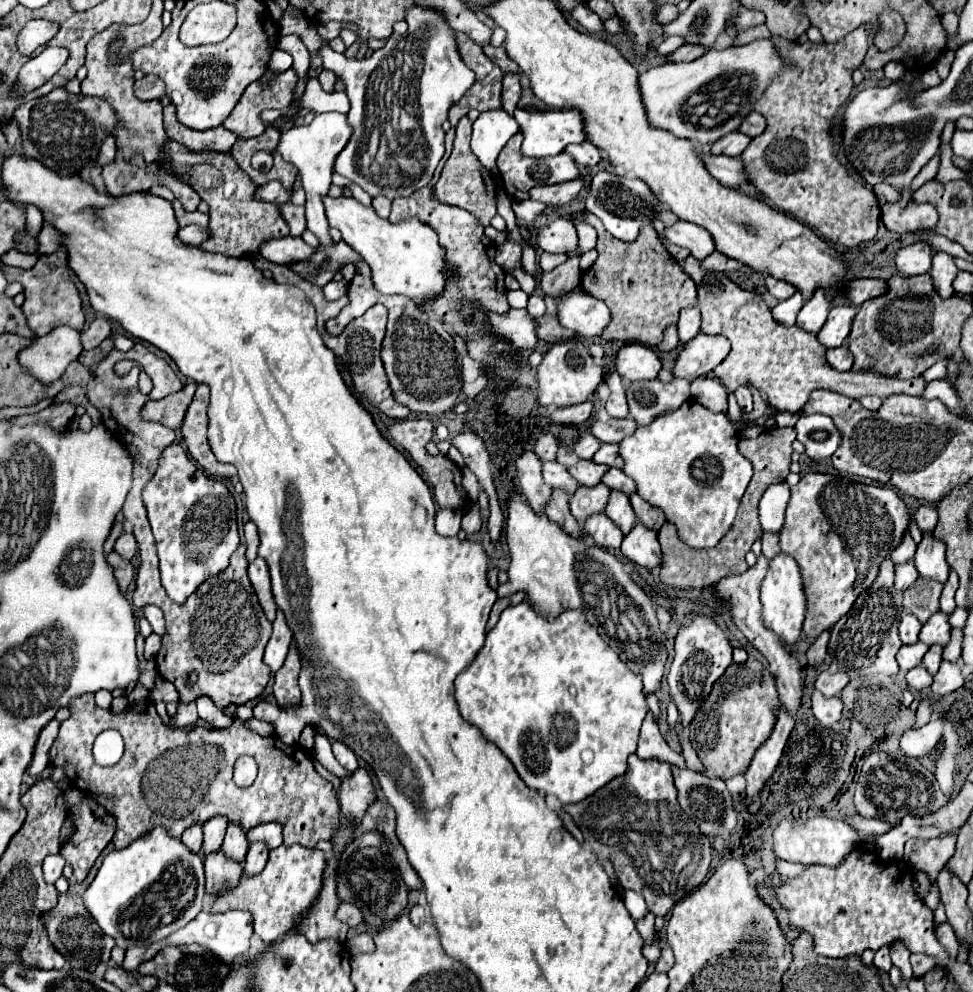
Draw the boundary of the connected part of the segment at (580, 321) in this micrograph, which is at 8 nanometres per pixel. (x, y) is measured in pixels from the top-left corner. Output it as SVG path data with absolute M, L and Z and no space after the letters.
M568 295L568 299L560 301L558 319L582 337L598 337L610 323L610 311L604 301L592 295Z

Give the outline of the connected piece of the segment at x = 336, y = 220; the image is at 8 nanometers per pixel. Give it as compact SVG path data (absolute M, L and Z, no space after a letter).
M326 195L322 203L326 207L330 227L338 229L342 233L342 239L370 265L374 287L380 293L400 293L414 301L426 301L442 293L446 283L444 251L438 245L438 237L430 227L414 217L400 223L390 223L388 219L380 219L372 207L364 207L352 197L332 199Z

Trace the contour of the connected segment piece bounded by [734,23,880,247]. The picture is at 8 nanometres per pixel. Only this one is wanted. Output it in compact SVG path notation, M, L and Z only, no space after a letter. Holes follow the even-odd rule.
M870 23L860 25L838 43L794 43L770 35L766 25L752 27L736 35L734 43L744 45L754 39L770 37L784 57L790 57L792 67L778 75L766 89L760 101L756 101L756 111L766 117L766 131L752 139L748 149L740 155L748 171L750 183L756 185L780 211L792 215L800 223L808 225L818 237L842 245L856 247L870 241L878 231L880 205L872 189L866 189L856 181L848 169L838 161L832 135L832 121L842 103L852 93L852 71L858 69L868 51L868 35L874 35L876 28ZM842 71L848 75L844 87L826 87L824 75ZM850 71L850 73L848 73Z

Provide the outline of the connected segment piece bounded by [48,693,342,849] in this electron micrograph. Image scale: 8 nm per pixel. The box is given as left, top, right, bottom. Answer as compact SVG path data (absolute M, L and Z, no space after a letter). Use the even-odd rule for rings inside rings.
M84 693L72 699L68 709L70 709L70 717L62 721L56 743L48 753L50 765L62 765L74 787L86 793L94 793L94 791L108 793L110 797L116 799L114 817L118 829L112 839L116 849L128 847L132 841L136 841L140 835L146 835L146 831L150 831L156 825L162 825L168 833L180 837L188 827L196 823L204 825L206 819L212 819L216 815L226 815L226 819L230 823L240 825L244 833L248 833L252 827L260 823L276 821L282 825L284 845L300 843L304 847L316 847L318 841L330 841L340 829L342 813L340 813L340 803L336 799L336 791L332 783L316 771L308 751L300 745L284 745L280 743L280 739L274 739L272 743L272 735L260 737L240 721L236 721L228 729L214 729L214 727L200 727L200 725L192 729L168 727L156 713L152 701L140 701L128 705L120 713L120 717L114 717L110 711L94 703L92 693ZM104 729L116 729L124 737L124 745L126 745L124 757L112 767L100 767L94 765L92 761L92 735L98 735ZM242 755L250 755L258 763L258 777L246 789L238 787L232 779L234 761Z

